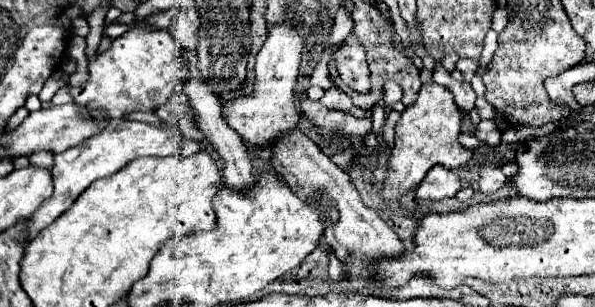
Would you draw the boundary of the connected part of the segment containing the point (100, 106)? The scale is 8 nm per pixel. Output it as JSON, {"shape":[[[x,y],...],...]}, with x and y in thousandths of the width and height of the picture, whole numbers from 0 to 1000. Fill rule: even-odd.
{"shape":[[[222,94],[192,127],[185,160],[168,173],[148,212],[148,231],[148,270],[118,290],[124,329],[148,349],[148,375],[202,388],[218,362],[259,362],[276,342],[296,296],[296,270],[299,290],[309,283],[316,251],[316,199],[286,94]]]}

